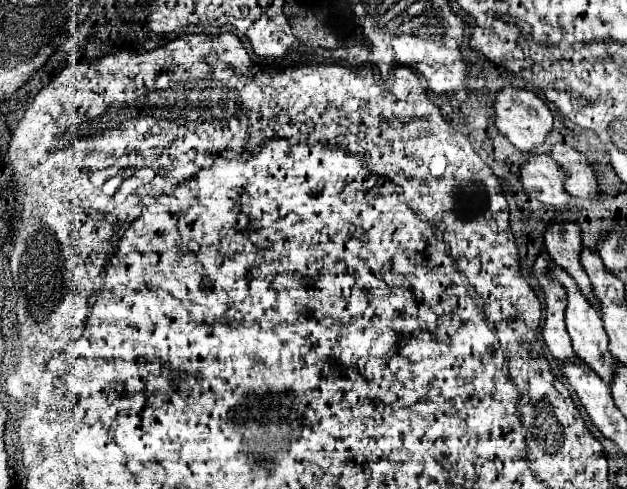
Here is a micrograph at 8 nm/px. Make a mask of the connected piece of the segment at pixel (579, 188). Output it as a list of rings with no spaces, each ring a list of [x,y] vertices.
[[[558,144],[550,150],[550,156],[560,164],[560,170],[566,172],[564,190],[570,196],[588,198],[588,196],[596,194],[596,190],[598,190],[596,188],[596,174],[590,168],[584,154],[576,152],[574,148]]]

